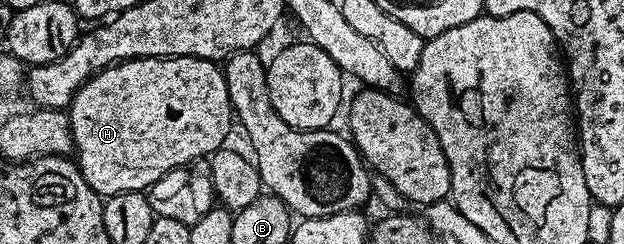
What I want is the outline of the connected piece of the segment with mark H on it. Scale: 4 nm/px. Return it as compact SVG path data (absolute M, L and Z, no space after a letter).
M139 57L107 65L72 94L66 112L75 164L84 182L104 199L116 193L147 191L171 169L207 158L227 142L224 140L228 137L228 128L234 125L223 68L215 61L197 57Z

